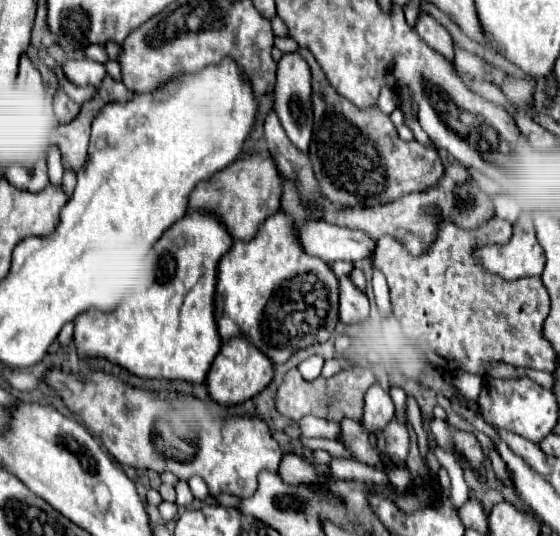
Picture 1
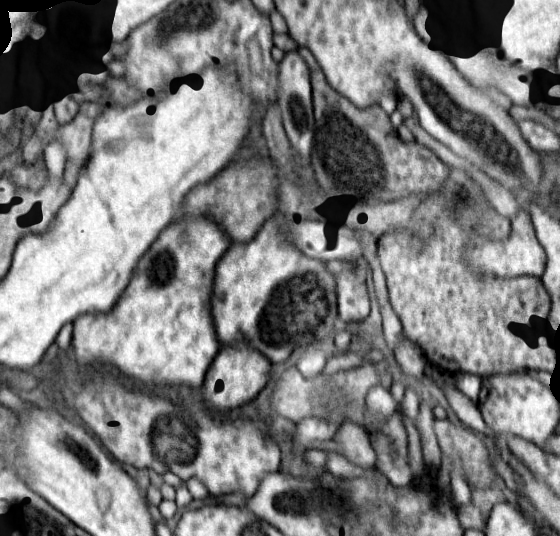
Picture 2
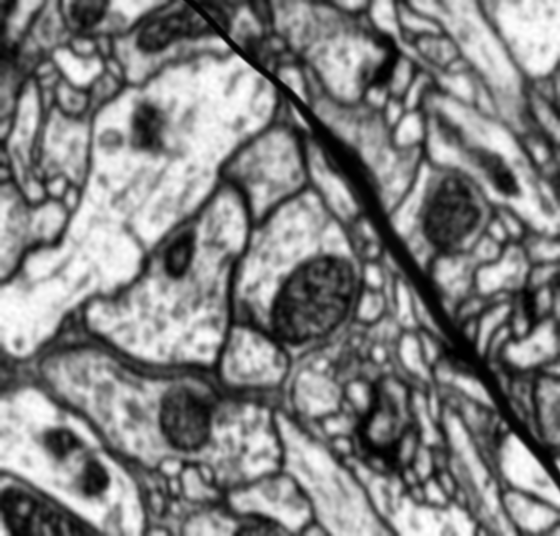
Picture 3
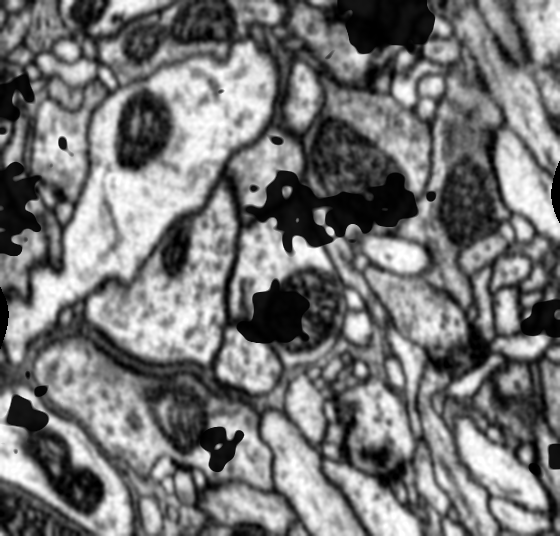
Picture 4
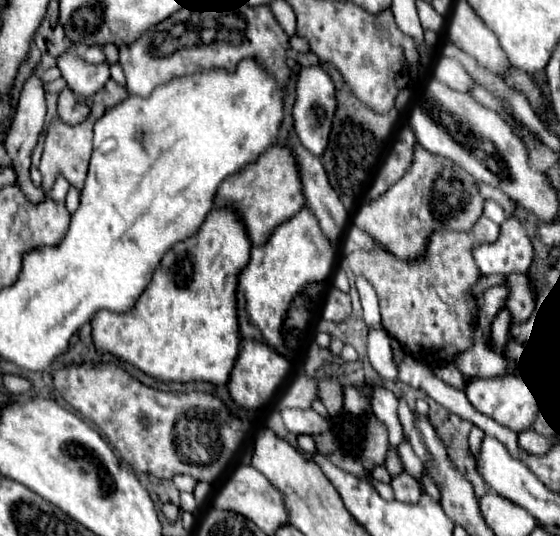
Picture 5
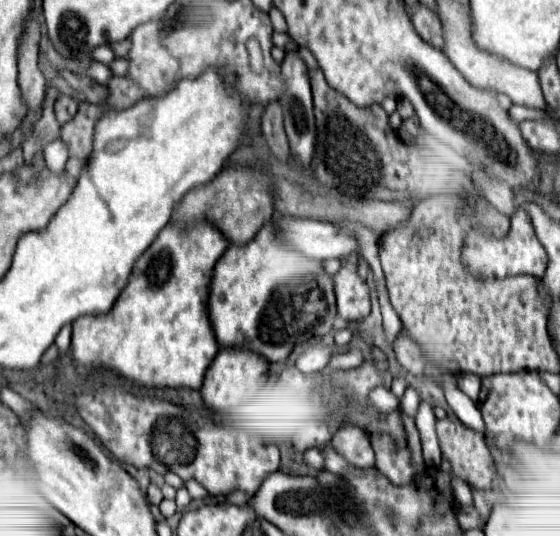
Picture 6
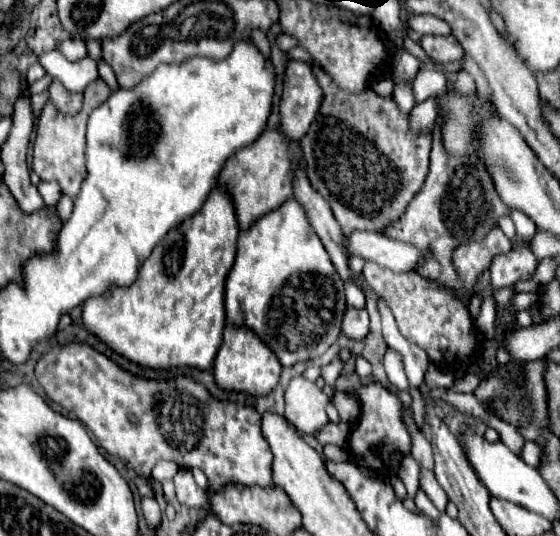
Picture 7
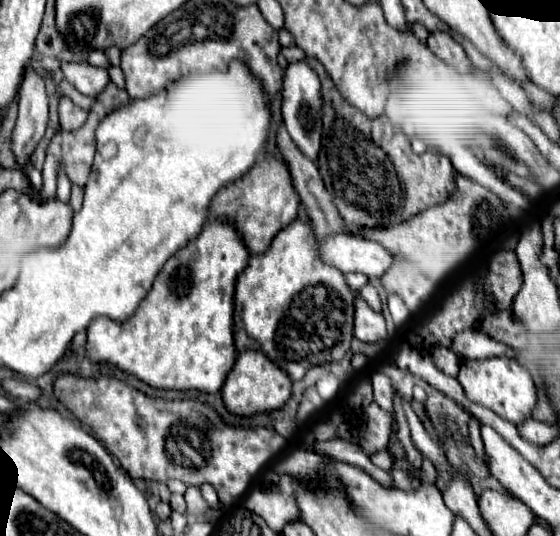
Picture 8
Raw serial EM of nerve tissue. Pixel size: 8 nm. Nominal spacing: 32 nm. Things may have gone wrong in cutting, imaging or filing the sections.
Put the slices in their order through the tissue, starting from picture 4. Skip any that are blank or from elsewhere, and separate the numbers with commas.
4, 7, 3, 5, 8, 1, 2, 6

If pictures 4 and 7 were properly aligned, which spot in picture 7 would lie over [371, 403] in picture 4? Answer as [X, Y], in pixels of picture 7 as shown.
[371, 403]

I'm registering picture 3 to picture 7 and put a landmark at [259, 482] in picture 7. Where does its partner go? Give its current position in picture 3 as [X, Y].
[267, 476]

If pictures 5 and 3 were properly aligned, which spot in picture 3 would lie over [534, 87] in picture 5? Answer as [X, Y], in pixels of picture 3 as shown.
[540, 96]

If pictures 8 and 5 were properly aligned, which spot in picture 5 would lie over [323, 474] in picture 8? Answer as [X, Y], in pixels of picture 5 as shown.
[321, 485]

